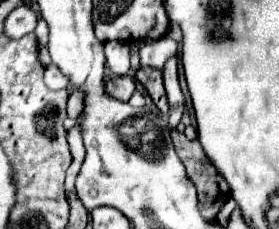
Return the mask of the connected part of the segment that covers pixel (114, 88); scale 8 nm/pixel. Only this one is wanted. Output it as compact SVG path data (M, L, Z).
M118 76L118 78L112 78L106 82L106 90L114 98L126 102L132 96L132 92L136 90L136 84L134 84L134 78L130 78L130 76Z

